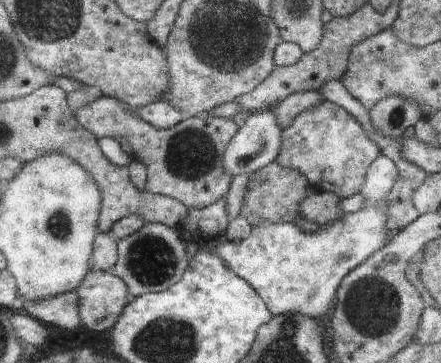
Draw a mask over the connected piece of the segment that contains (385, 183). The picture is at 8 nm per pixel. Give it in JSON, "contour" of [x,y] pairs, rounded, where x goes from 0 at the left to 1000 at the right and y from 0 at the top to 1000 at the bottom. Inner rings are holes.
{"contour":[[[862,427],[837,466],[837,479],[832,479],[828,507],[816,529],[828,543],[828,562],[819,567],[819,579],[810,579],[803,590],[782,587],[771,606],[703,645],[687,639],[664,609],[621,614],[601,603],[574,620],[569,650],[560,650],[542,672],[528,672],[528,667],[503,658],[492,669],[490,700],[503,716],[515,719],[515,727],[522,730],[519,738],[533,755],[565,777],[576,793],[587,793],[587,804],[596,804],[594,826],[605,826],[605,837],[615,837],[619,871],[660,865],[721,882],[751,848],[776,774],[794,758],[796,747],[814,736],[814,727],[830,725],[834,713],[850,702],[850,694],[866,689],[882,661],[887,639],[878,620],[880,554],[902,488],[905,474],[898,446],[884,441],[878,430]]]}

